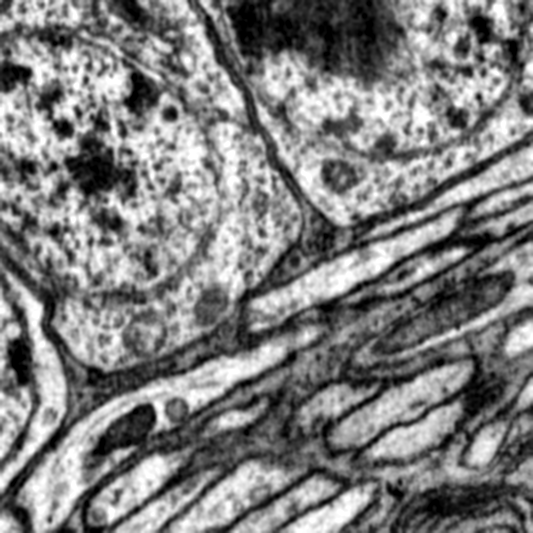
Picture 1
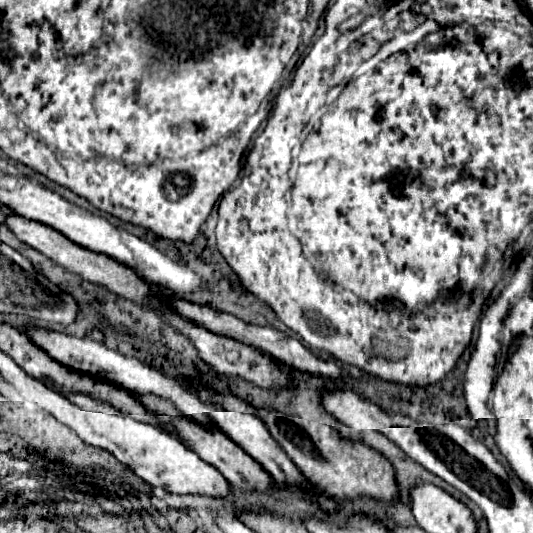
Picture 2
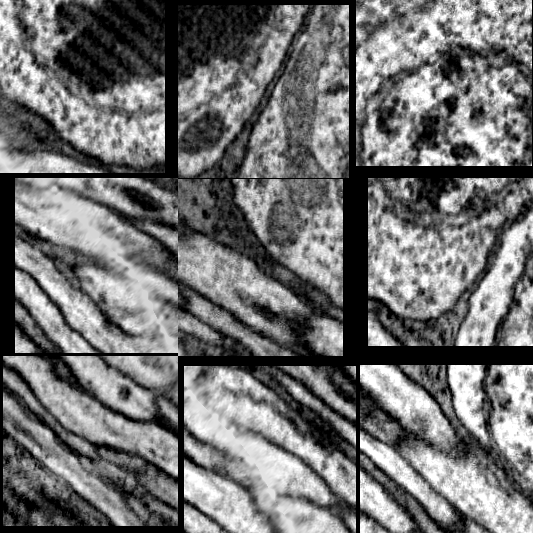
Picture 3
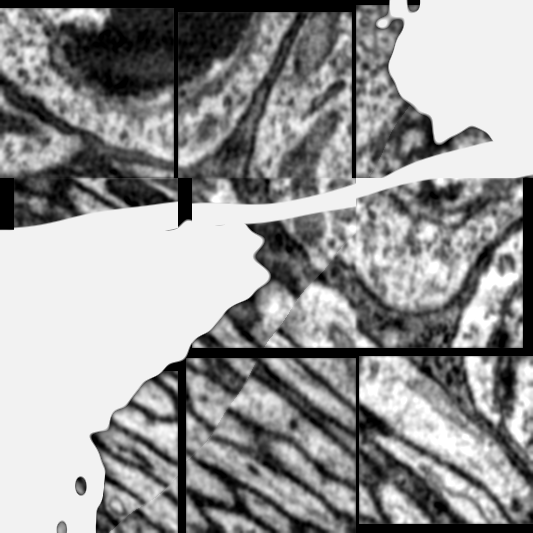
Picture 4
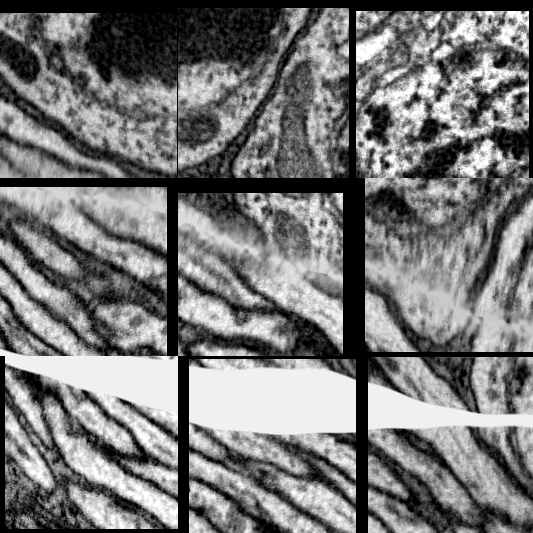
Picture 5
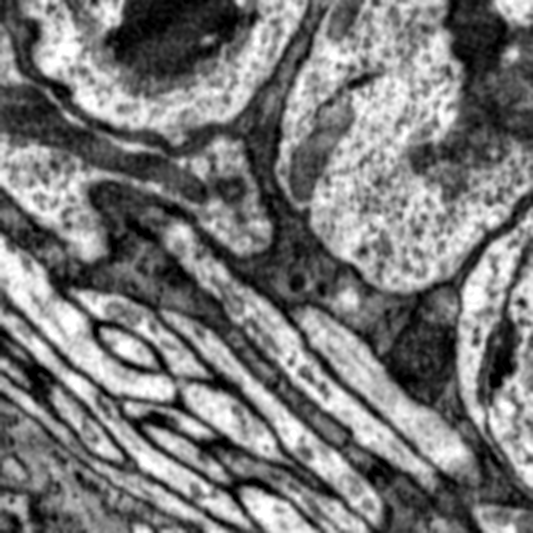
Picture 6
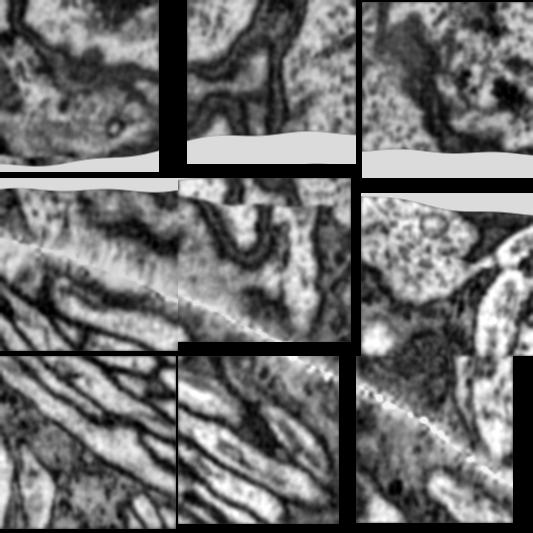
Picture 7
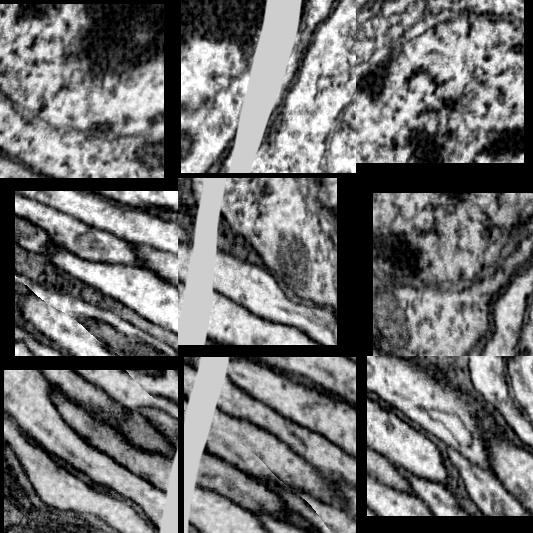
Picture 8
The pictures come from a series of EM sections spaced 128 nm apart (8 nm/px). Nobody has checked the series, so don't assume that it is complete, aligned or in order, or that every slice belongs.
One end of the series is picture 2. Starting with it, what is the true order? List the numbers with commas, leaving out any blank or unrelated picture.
2, 1, 8, 5, 3, 4, 6, 7

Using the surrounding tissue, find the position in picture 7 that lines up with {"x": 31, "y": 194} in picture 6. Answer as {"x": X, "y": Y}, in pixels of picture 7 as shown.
{"x": 40, "y": 198}

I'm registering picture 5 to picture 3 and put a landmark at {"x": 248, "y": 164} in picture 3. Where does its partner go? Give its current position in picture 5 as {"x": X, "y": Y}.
{"x": 249, "y": 147}

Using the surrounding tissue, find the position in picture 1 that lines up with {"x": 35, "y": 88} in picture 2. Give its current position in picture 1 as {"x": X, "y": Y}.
{"x": 484, "y": 88}

